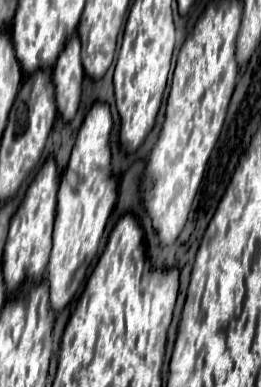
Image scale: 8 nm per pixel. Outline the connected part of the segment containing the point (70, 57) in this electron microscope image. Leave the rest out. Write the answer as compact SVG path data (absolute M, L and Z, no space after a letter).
M74 35L66 43L66 49L60 53L56 67L52 71L56 105L64 123L70 123L78 111L82 95L82 79L84 79L84 69L80 61L80 39Z

